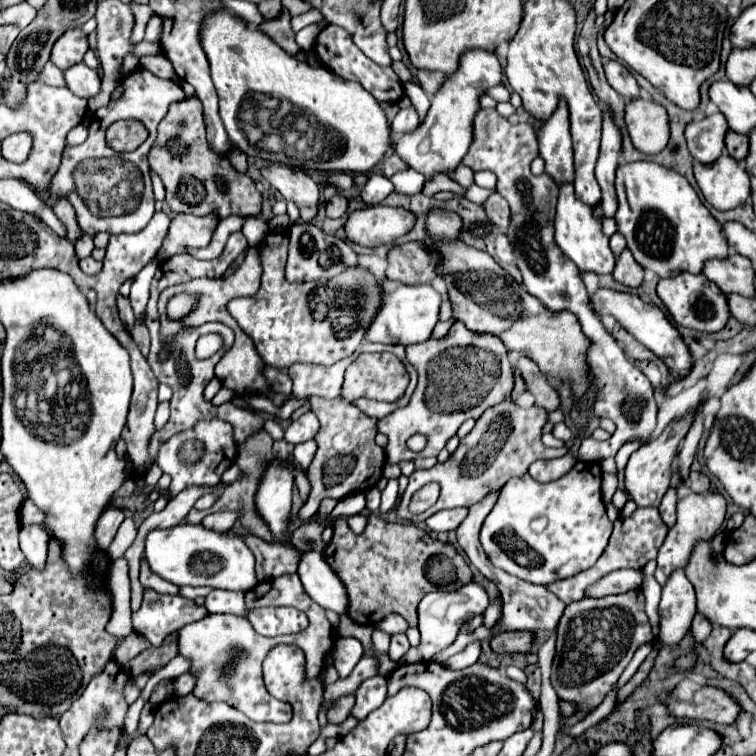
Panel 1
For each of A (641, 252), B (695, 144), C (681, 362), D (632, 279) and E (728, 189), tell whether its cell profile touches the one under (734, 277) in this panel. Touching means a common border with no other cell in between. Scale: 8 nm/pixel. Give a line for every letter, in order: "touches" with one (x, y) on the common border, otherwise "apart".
A: touches (712, 258)
B: apart
C: apart
D: apart
E: apart

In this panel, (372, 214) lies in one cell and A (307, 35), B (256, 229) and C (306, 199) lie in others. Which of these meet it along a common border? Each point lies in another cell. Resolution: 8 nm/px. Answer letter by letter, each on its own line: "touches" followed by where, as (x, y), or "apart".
A: apart
B: apart
C: apart

